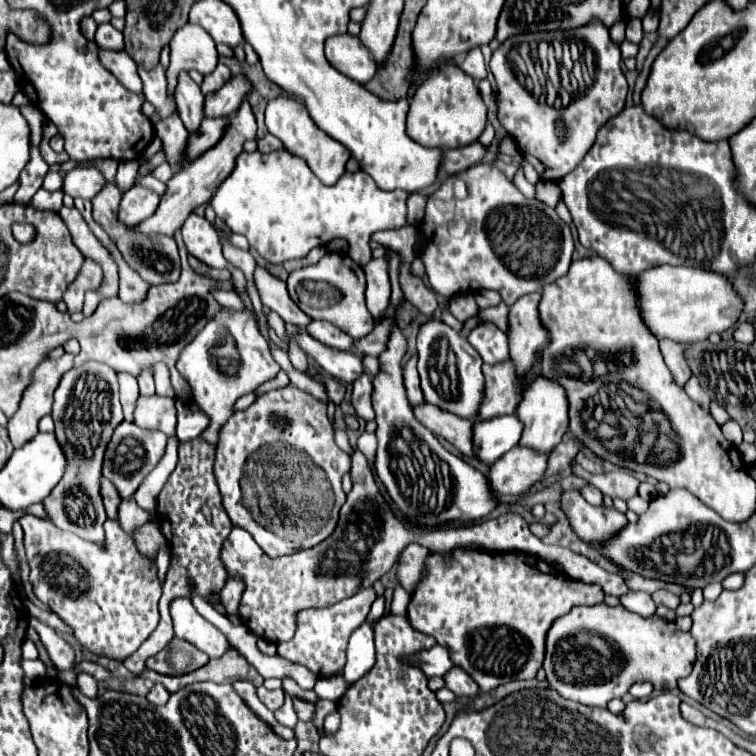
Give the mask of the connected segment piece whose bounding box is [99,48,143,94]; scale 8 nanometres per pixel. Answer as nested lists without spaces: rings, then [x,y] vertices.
[[[99,48],[99,62],[131,92],[141,94],[143,92],[143,84],[141,78],[137,76],[137,66],[135,60],[125,52],[113,52],[113,50],[101,50]]]

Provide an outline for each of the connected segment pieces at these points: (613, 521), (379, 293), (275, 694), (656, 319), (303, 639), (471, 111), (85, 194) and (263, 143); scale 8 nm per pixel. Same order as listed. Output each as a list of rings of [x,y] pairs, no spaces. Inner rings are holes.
[[[577,490],[563,492],[561,510],[565,512],[573,532],[587,544],[603,542],[627,524],[623,512],[613,506],[593,506]]]
[[[371,260],[363,266],[367,276],[367,308],[373,314],[373,318],[383,316],[389,296],[391,296],[391,282],[387,272],[385,260]]]
[[[261,686],[261,688],[257,688],[257,696],[259,696],[259,700],[269,708],[269,710],[277,710],[277,708],[281,708],[283,706],[283,702],[285,702],[285,692],[283,690],[267,690],[265,686]]]
[[[657,266],[645,270],[637,276],[637,290],[639,290],[639,306],[643,320],[653,330],[657,338],[671,338],[675,342],[703,342],[709,334],[723,334],[725,330],[733,328],[743,312],[743,298],[735,290],[733,282],[723,274],[713,274],[713,270],[697,270],[691,266]]]
[[[365,588],[357,592],[351,598],[345,598],[329,608],[317,608],[317,610],[303,610],[297,614],[297,632],[295,638],[283,644],[277,644],[277,654],[307,666],[313,674],[325,678],[331,674],[337,674],[345,666],[345,650],[349,636],[355,628],[359,628],[365,622],[365,616],[369,614],[369,608],[375,600],[375,590]]]
[[[445,64],[433,76],[427,76],[421,86],[417,86],[413,98],[409,100],[407,114],[407,134],[425,148],[461,148],[475,142],[487,126],[487,108],[475,86],[459,66]]]
[[[75,168],[65,176],[63,192],[73,198],[85,198],[91,200],[99,194],[101,186],[105,186],[107,180],[97,168]]]
[[[265,134],[261,140],[257,140],[257,150],[259,152],[273,152],[277,148],[281,148],[281,142],[277,142],[277,138],[271,136],[271,134]]]

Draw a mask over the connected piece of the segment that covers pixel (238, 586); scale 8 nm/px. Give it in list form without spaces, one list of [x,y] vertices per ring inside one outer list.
[[[229,578],[225,588],[221,590],[221,602],[229,616],[237,616],[237,606],[241,602],[243,590],[245,590],[245,584],[241,582],[241,578]]]

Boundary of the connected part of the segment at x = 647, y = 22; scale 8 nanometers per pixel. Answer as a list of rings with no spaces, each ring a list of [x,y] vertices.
[[[651,8],[642,19],[644,33],[656,32],[660,22],[659,8]]]

